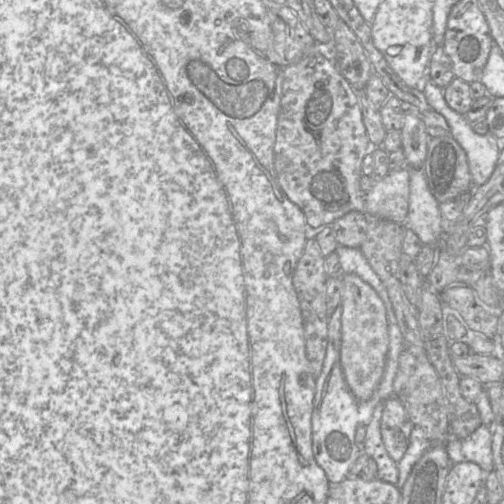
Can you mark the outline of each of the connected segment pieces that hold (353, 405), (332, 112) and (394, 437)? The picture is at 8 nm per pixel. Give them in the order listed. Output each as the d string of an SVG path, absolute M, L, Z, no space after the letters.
M341 305L329 315L326 357L321 374L317 377L312 413L313 454L330 485L338 484L348 478L352 464L360 449L363 449L363 446L358 446L356 442L356 429L360 425L368 425L374 412L373 406L378 400L370 398L360 401L348 388L340 363L341 316Z
M315 43L313 48L309 49L301 60L283 68L281 103L274 147L274 169L277 181L289 200L297 205L303 212L308 229L322 229L325 226L332 225L337 219L351 211L365 213L365 194L360 188L360 178L362 176L363 158L372 148L366 127L362 120L362 111L356 91L341 75L335 62L322 54L321 47L326 47L326 45Z
M394 396L383 403L381 417L381 435L389 456L398 463L404 456L414 425L400 402Z

